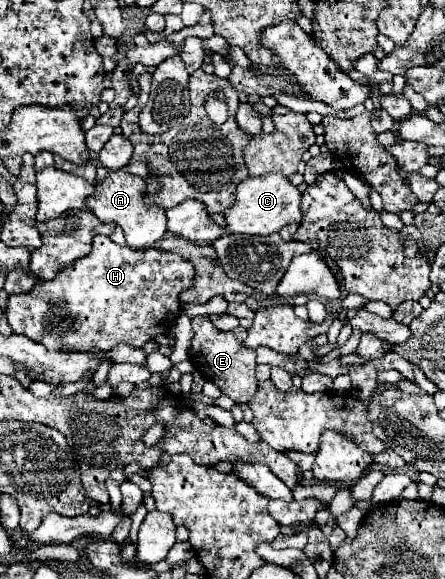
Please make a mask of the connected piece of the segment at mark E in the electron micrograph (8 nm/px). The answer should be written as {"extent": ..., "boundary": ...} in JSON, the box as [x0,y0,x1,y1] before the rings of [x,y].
{"extent":[190,315,258,403],"boundary":[[[202,315],[202,317],[194,317],[192,319],[192,327],[194,327],[194,339],[192,339],[192,351],[190,351],[190,361],[192,365],[212,383],[216,383],[224,395],[228,395],[232,401],[236,403],[248,403],[254,393],[258,393],[258,381],[254,377],[254,369],[256,369],[256,353],[248,347],[242,345],[242,341],[246,339],[246,329],[244,327],[236,327],[232,331],[216,331],[216,327],[212,325],[212,321]]]}

